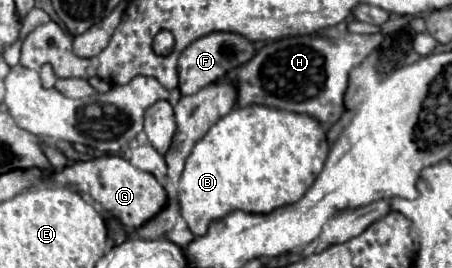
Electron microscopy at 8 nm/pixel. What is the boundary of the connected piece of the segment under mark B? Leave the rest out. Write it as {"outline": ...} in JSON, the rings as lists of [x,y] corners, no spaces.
{"outline":[[[261,104],[237,106],[209,128],[209,132],[195,144],[193,152],[185,160],[185,170],[177,186],[181,214],[187,220],[191,232],[199,236],[207,232],[211,220],[219,220],[231,214],[233,210],[269,214],[275,208],[293,204],[319,176],[327,152],[329,152],[327,130],[313,116],[283,112],[279,108],[267,108]]]}

